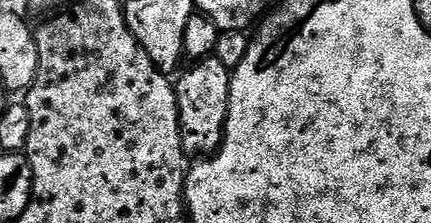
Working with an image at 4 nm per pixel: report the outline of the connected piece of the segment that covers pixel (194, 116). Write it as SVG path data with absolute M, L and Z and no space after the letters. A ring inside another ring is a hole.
M213 54L207 56L205 60L199 60L189 66L191 68L186 73L183 71L177 77L179 80L176 80L178 125L182 135L182 149L186 151L187 157L206 158L217 152L218 147L222 145L222 133L226 130L228 106L230 105L232 72Z

